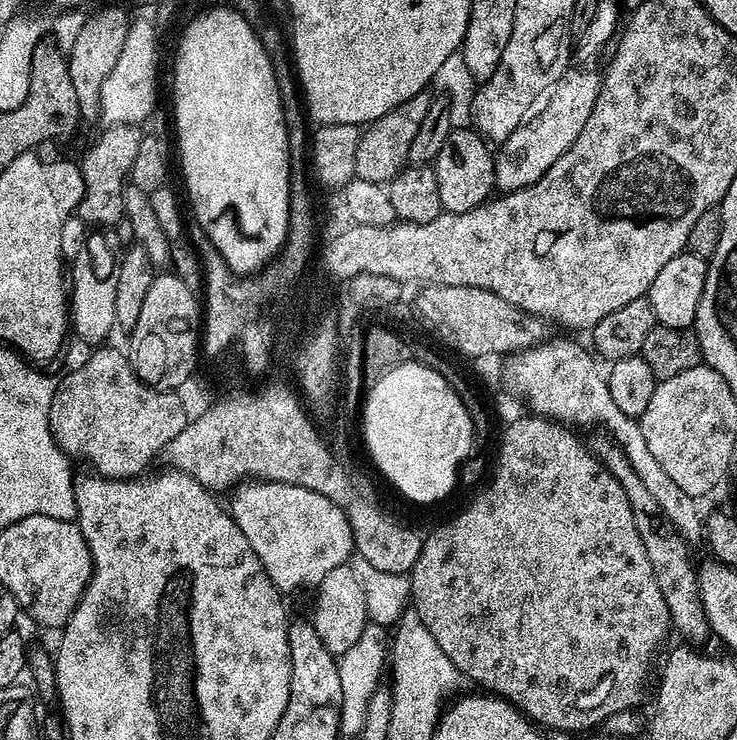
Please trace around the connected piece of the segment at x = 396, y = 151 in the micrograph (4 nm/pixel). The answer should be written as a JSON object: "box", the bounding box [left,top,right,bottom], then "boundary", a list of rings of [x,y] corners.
{"box":[354,91,433,185],"boundary":[[[427,91],[419,92],[414,98],[402,102],[390,114],[382,114],[382,118],[372,121],[360,133],[358,154],[354,154],[355,179],[387,185],[408,164],[410,146],[414,146],[414,138],[418,138],[418,130],[422,130],[426,112],[430,110],[433,97]]]}

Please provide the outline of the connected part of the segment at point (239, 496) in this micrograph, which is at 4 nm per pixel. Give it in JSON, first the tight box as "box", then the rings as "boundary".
{"box":[230,480,354,594],"boundary":[[[273,480],[241,483],[239,487],[231,493],[231,496],[232,508],[230,504],[230,515],[232,520],[238,526],[238,530],[242,530],[242,534],[246,534],[246,542],[250,542],[250,550],[254,550],[254,554],[258,554],[258,562],[262,562],[262,566],[266,570],[266,574],[270,578],[270,582],[274,582],[274,586],[280,593],[289,594],[288,592],[296,592],[299,588],[315,590],[319,588],[322,578],[326,578],[326,574],[330,574],[330,570],[334,570],[338,566],[349,563],[350,557],[354,552],[350,522],[346,518],[344,511],[334,502],[330,502],[330,498],[326,498],[322,494],[314,494],[314,490],[306,490],[302,486],[283,484],[282,482],[274,482]]]}

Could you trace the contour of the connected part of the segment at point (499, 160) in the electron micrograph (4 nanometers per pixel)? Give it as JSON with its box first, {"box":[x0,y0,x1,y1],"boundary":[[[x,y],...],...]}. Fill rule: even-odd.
{"box":[494,67,602,194],"boundary":[[[577,67],[555,81],[550,92],[552,101],[544,109],[541,107],[531,118],[525,119],[523,124],[516,127],[514,134],[510,134],[510,138],[499,145],[500,152],[498,148],[494,159],[496,188],[501,193],[507,194],[538,182],[542,174],[546,174],[546,170],[550,170],[550,166],[554,166],[554,162],[558,162],[558,158],[562,158],[562,154],[566,154],[566,150],[574,146],[574,138],[582,134],[586,118],[590,118],[590,110],[594,110],[602,76],[599,71],[591,72],[591,67]]]}

